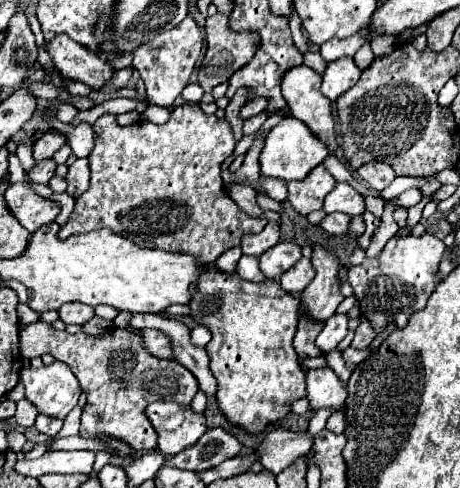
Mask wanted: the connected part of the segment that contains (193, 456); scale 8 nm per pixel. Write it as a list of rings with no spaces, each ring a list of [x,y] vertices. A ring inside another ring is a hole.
[[[213,428],[211,432],[205,432],[205,436],[201,436],[195,446],[189,446],[177,456],[167,458],[165,464],[193,472],[205,472],[225,462],[227,458],[235,458],[239,450],[241,444],[235,440],[235,436],[231,436],[223,428]]]

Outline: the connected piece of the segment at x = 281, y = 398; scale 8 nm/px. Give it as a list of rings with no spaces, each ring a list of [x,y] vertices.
[[[215,266],[211,272],[205,272],[199,278],[195,288],[189,306],[193,310],[193,320],[211,330],[212,339],[205,349],[209,354],[209,368],[217,380],[217,406],[231,424],[241,426],[249,434],[259,434],[267,424],[283,420],[291,412],[291,404],[295,400],[307,396],[305,372],[293,348],[293,336],[299,322],[297,304],[301,304],[301,300],[289,296],[277,280],[249,282],[243,280],[237,272],[219,272]]]

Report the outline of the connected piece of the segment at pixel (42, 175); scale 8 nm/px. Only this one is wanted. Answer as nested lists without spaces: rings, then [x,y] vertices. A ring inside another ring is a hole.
[[[39,160],[33,164],[33,170],[27,172],[27,178],[29,182],[33,184],[47,184],[51,180],[51,176],[55,174],[55,160]]]

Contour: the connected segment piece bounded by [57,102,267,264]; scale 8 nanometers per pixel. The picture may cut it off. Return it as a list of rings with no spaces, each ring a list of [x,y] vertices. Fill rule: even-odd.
[[[181,102],[173,108],[171,118],[165,124],[151,124],[139,120],[131,126],[119,126],[113,114],[101,116],[95,124],[97,142],[89,154],[91,184],[75,200],[75,210],[65,226],[59,230],[59,238],[67,240],[73,234],[85,234],[99,228],[111,228],[115,234],[129,238],[143,248],[161,248],[201,258],[201,264],[213,264],[225,250],[239,246],[245,234],[261,232],[267,224],[265,216],[247,216],[225,192],[219,176],[221,164],[235,150],[235,136],[227,120],[207,116],[197,102]]]

